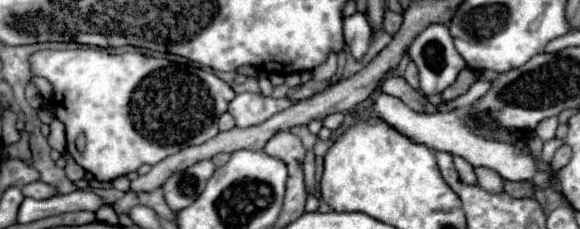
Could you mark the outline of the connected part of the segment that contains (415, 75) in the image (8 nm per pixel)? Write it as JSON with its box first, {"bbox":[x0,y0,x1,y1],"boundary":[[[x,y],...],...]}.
{"bbox":[403,62,421,92],"boundary":[[[409,62],[409,66],[407,66],[407,70],[405,70],[405,76],[403,76],[403,78],[407,80],[407,84],[409,84],[413,90],[421,92],[421,88],[419,88],[419,72],[417,72],[417,66],[415,66],[413,62]]]}

